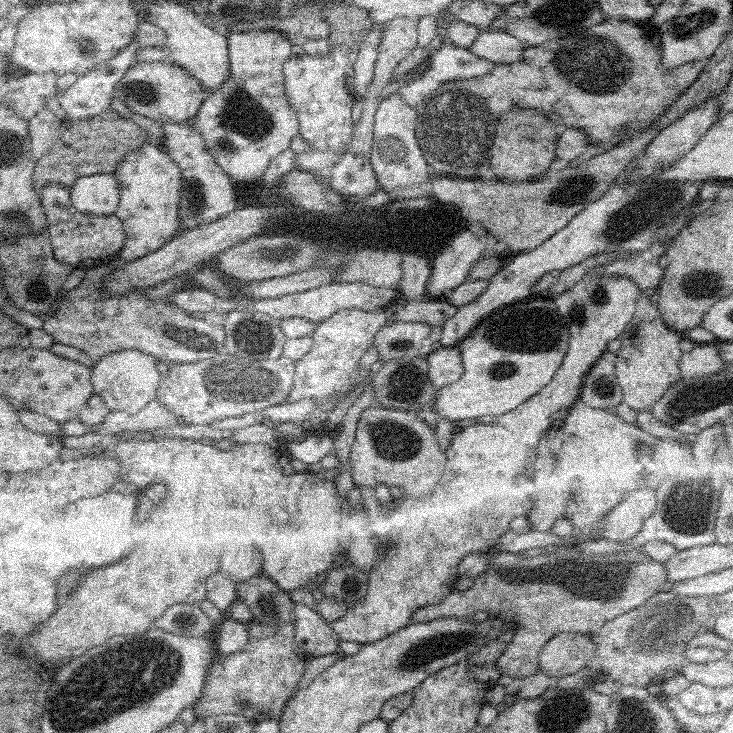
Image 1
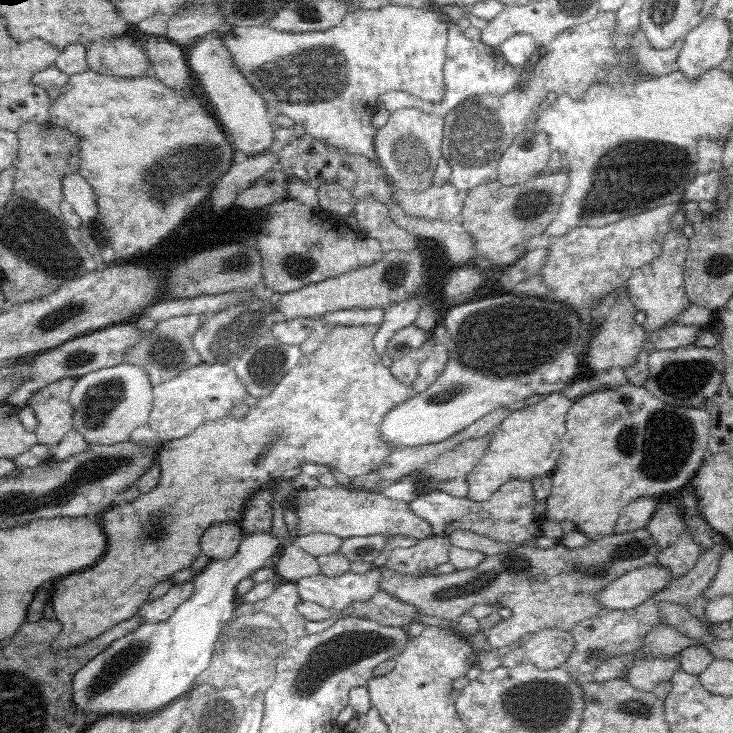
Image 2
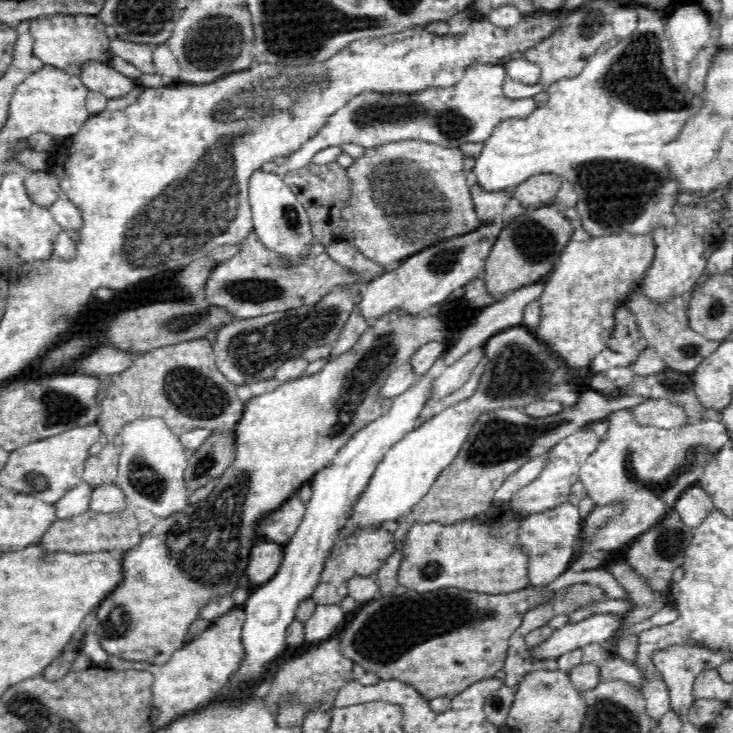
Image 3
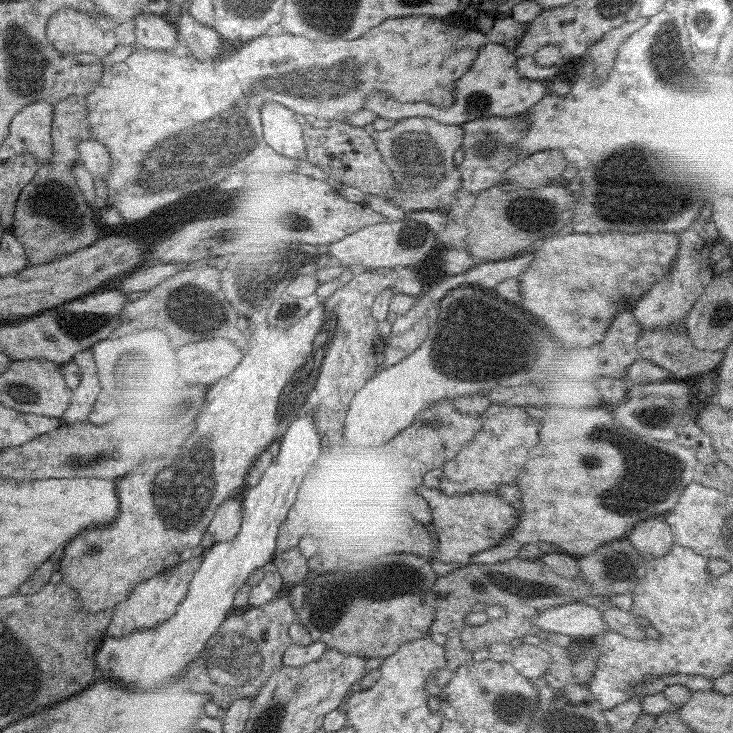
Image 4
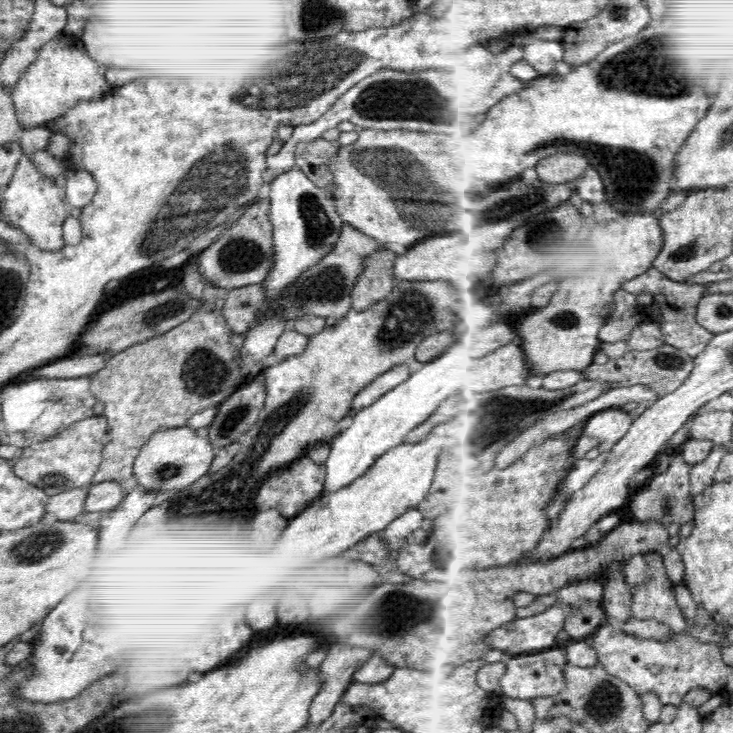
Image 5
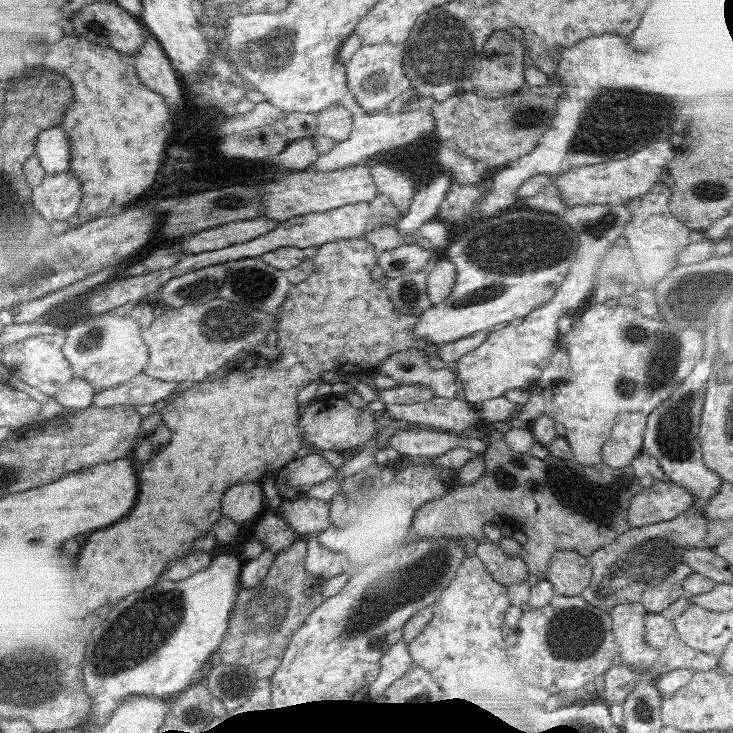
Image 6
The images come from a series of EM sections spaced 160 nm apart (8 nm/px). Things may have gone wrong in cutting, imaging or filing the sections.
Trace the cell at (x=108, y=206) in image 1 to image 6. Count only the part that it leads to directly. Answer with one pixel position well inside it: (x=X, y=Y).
(x=56, y=155)

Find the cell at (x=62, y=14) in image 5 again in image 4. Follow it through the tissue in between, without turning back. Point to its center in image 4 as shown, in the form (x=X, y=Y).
(x=26, y=68)

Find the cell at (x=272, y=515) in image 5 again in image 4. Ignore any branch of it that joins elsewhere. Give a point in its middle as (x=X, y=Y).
(x=227, y=523)

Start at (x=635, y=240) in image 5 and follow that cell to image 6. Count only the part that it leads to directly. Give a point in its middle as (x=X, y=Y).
(x=605, y=185)

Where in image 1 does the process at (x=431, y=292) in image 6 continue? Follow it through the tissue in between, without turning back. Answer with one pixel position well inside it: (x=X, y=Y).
(x=446, y=365)

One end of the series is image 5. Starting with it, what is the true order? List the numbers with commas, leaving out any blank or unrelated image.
5, 3, 4, 2, 6, 1

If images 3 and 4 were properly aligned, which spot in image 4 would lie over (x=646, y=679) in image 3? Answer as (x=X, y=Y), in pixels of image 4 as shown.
(x=591, y=680)

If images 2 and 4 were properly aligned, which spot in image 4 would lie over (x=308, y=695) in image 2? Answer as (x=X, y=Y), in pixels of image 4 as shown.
(x=285, y=725)

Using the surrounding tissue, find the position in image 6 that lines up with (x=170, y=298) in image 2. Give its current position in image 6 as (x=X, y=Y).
(x=132, y=249)

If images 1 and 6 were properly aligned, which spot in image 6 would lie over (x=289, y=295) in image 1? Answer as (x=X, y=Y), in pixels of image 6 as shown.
(x=282, y=230)

